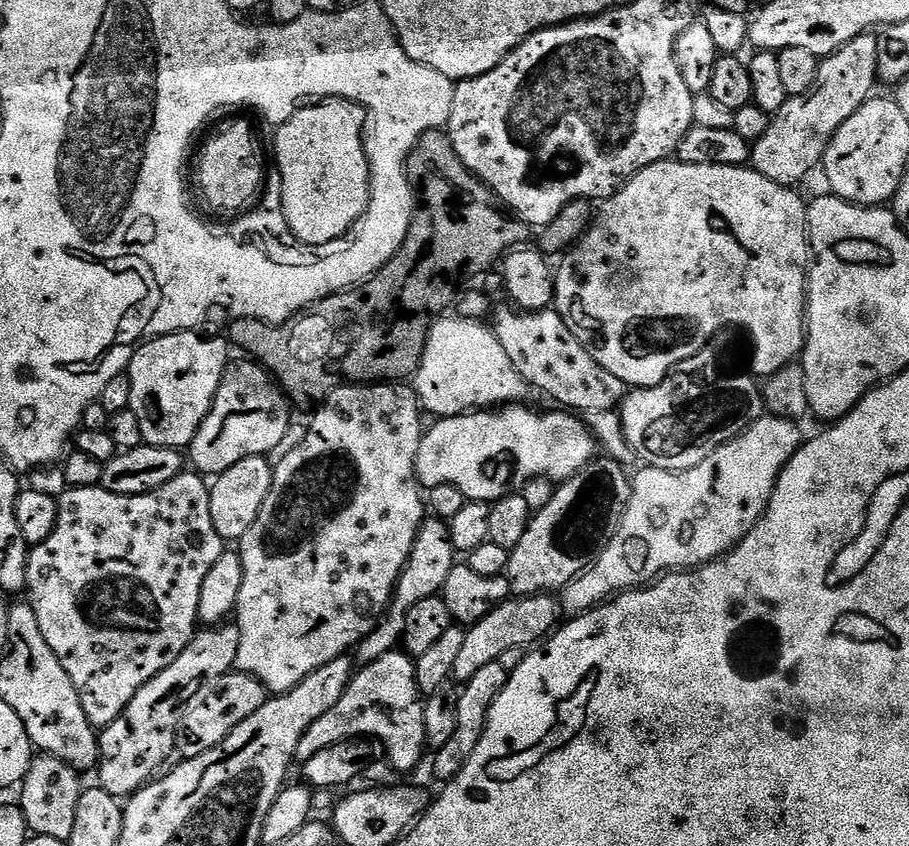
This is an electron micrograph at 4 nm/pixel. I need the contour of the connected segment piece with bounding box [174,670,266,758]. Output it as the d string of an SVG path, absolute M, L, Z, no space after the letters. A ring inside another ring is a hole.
M229 670L221 676L210 676L200 688L180 708L180 717L176 720L175 755L180 758L197 756L213 748L238 722L250 718L254 710L264 705L266 689L250 674L239 670Z

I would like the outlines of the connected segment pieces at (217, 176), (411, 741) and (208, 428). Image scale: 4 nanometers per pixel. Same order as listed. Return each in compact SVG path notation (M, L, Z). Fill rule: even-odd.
M228 120L216 128L216 133L200 148L200 157L196 160L196 184L204 195L204 200L212 208L217 208L220 214L232 210L232 200L242 204L246 209L251 209L257 203L260 191L264 188L264 148L252 129L248 120Z
M391 650L382 654L374 662L363 665L344 687L342 698L338 698L338 702L334 702L334 706L330 710L326 710L326 714L322 714L322 718L318 718L302 734L296 747L296 755L301 761L306 761L315 752L334 742L356 737L371 738L373 741L381 740L385 750L388 751L389 762L400 772L412 772L419 766L420 759L424 756L424 748L426 749L428 744L424 726L424 700L422 699L422 689L416 681L415 659L407 652Z
M240 358L237 364L236 361L229 363L210 410L186 449L191 467L205 477L215 478L242 458L270 453L288 430L288 408L288 397L280 391L267 368L248 358Z

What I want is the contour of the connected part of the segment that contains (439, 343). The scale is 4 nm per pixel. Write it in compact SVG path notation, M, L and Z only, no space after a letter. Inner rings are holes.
M459 314L447 316L429 327L424 352L414 373L414 395L421 409L425 413L433 412L433 417L443 418L523 401L523 396L530 392L529 385L514 370L510 358L506 358L506 350L498 346L491 327Z

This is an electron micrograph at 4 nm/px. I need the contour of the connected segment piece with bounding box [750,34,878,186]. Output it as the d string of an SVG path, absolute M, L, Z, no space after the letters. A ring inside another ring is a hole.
M865 34L854 38L852 42L846 42L837 52L823 57L818 66L818 74L814 78L814 84L806 94L801 96L789 96L788 101L769 119L768 129L765 130L750 148L750 167L770 178L770 182L778 182L785 186L799 185L799 180L804 180L812 171L821 167L824 151L828 149L830 138L873 95L872 87L878 84L876 74L876 36Z

